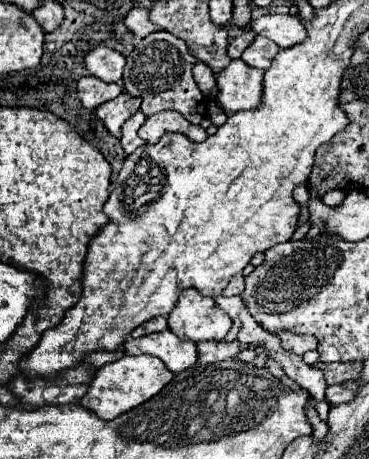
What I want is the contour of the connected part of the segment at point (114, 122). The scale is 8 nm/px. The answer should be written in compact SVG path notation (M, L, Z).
M123 91L123 93L121 93L119 97L115 97L113 101L107 101L107 103L103 103L101 107L97 107L95 113L97 113L97 117L105 123L105 127L109 129L109 133L111 133L113 137L119 137L123 123L139 109L139 105L141 105L141 99L131 97L131 95L127 95L127 93Z

